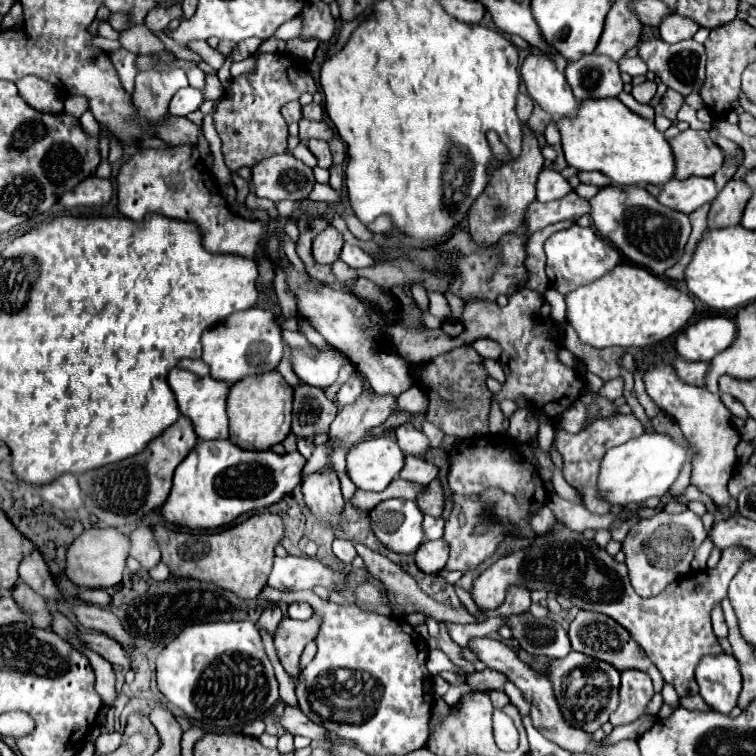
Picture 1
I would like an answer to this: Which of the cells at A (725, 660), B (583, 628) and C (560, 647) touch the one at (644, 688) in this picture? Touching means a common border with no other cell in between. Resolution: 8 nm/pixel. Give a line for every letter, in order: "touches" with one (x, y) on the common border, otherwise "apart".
A: apart
B: touches (645, 672)
C: apart

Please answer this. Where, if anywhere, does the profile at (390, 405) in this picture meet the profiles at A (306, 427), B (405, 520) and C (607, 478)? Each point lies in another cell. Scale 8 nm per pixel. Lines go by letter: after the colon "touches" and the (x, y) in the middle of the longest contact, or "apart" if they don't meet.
A: touches (333, 419)
B: apart
C: apart

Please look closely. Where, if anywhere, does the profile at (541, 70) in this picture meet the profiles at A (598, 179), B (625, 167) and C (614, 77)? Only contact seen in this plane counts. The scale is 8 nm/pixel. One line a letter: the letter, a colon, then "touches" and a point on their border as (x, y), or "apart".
A: apart
B: touches (569, 115)
C: touches (570, 87)

